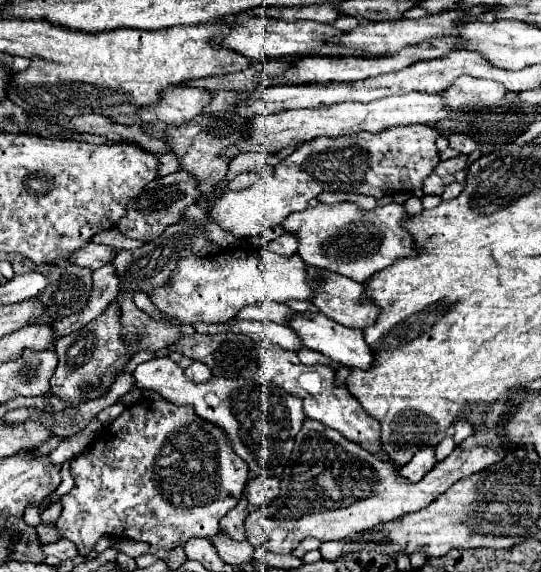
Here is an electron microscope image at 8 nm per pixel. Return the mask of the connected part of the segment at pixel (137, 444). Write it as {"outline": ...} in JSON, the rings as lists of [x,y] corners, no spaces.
{"outline":[[[145,400],[145,402],[137,402],[137,404],[127,406],[111,424],[107,424],[101,430],[101,434],[89,446],[87,454],[83,452],[81,456],[73,458],[71,474],[75,480],[75,488],[71,488],[69,494],[61,496],[63,510],[61,510],[61,516],[57,520],[57,532],[61,534],[61,538],[71,540],[77,546],[81,556],[87,556],[95,548],[97,540],[103,536],[117,536],[117,538],[129,538],[135,542],[147,542],[151,548],[165,548],[165,550],[173,550],[177,546],[183,546],[189,538],[211,538],[211,536],[219,534],[219,520],[229,510],[233,510],[237,506],[237,502],[241,500],[245,482],[249,480],[247,464],[231,450],[225,434],[217,426],[199,418],[191,406],[173,406],[171,402],[165,402],[165,400]]]}

